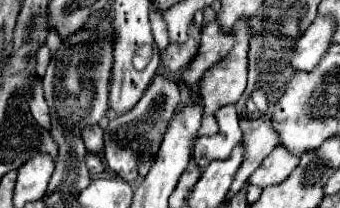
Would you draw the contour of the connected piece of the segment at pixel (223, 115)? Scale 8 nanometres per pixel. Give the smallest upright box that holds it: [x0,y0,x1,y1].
[193,106,241,168]

